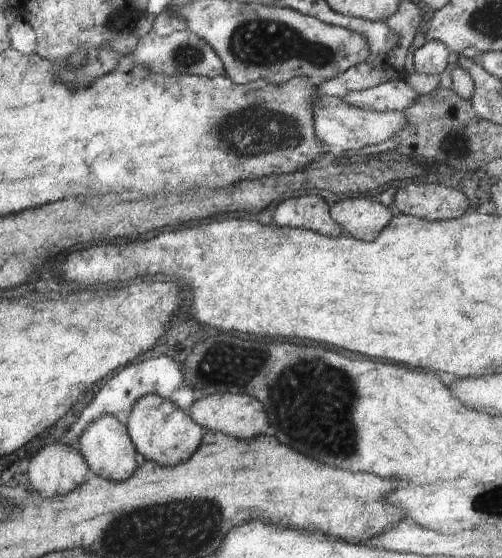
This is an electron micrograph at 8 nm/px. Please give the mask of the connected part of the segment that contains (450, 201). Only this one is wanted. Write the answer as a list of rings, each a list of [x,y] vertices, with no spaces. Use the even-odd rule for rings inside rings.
[[[438,183],[401,187],[394,195],[394,207],[396,213],[434,221],[457,219],[470,211],[462,192]]]

